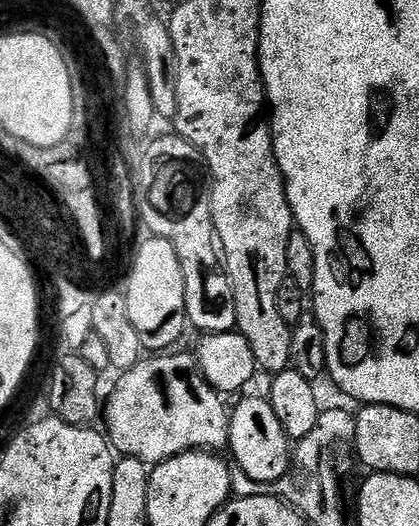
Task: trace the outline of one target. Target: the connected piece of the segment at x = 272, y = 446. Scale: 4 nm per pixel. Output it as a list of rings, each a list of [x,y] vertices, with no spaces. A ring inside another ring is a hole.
[[[268,397],[245,398],[229,415],[229,445],[233,450],[232,461],[236,469],[256,482],[276,484],[291,470],[291,439],[283,432],[275,408],[271,408]]]

